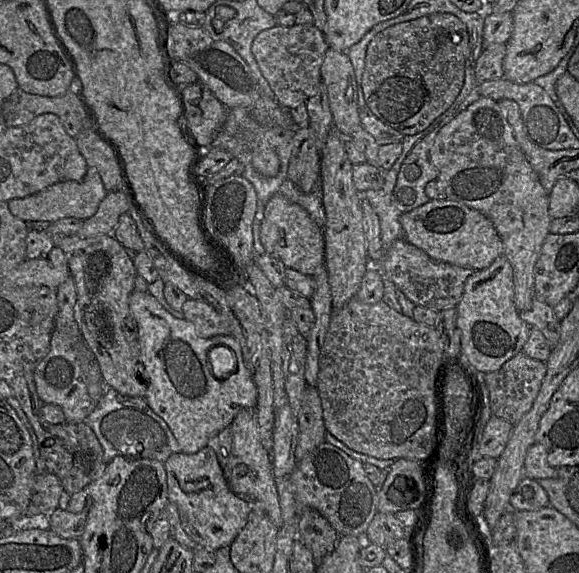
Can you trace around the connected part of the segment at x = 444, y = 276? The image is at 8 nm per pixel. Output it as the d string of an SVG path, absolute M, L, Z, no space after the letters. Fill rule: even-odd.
M405 238L396 240L379 262L371 263L371 267L380 269L383 276L387 276L415 306L431 308L438 312L456 308L462 297L465 281L474 271L434 261L421 249L408 243Z

